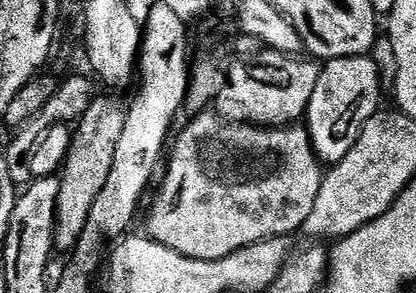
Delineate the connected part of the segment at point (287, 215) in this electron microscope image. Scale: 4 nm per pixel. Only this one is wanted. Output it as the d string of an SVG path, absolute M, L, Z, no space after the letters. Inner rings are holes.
M287 126L286 136L282 136L282 172L278 172L278 176L270 176L270 180L254 180L254 184L230 184L230 188L226 188L226 184L218 184L218 180L206 180L206 176L202 176L202 168L189 168L182 162L178 184L182 184L182 192L186 192L190 200L186 200L182 192L178 192L174 200L155 199L152 204L154 209L150 212L148 235L157 244L168 246L190 260L219 260L261 240L271 240L274 236L289 237L290 232L297 233L308 214L312 214L323 175L323 165L310 145L310 133L302 126Z

